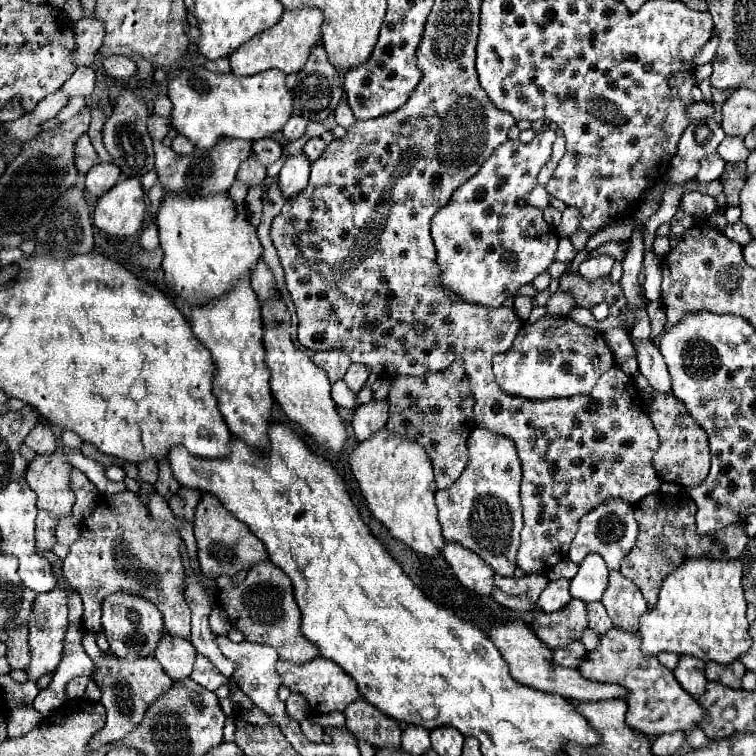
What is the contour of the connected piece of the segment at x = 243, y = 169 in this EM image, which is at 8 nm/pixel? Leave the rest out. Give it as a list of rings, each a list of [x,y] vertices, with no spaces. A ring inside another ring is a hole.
[[[254,156],[246,158],[246,160],[240,164],[238,180],[242,180],[244,184],[254,186],[254,184],[260,184],[264,178],[266,178],[266,166],[264,166],[260,160],[256,160]]]

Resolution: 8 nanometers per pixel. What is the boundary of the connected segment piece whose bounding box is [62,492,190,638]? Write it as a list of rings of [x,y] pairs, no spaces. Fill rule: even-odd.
[[[124,492],[118,500],[98,502],[62,564],[68,584],[80,592],[84,602],[82,626],[98,632],[102,628],[102,600],[110,592],[124,590],[154,602],[164,616],[166,632],[188,638],[190,608],[182,594],[182,544],[180,530],[172,522],[154,518],[134,492]]]

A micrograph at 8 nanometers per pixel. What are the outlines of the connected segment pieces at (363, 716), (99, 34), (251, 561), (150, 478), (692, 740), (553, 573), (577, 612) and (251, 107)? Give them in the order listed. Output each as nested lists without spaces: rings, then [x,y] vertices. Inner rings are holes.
[[[364,698],[354,700],[344,710],[346,728],[358,738],[370,742],[374,748],[398,748],[400,746],[400,724],[384,716],[376,706],[366,702]]]
[[[84,16],[74,24],[76,34],[76,64],[92,64],[98,48],[104,42],[104,22],[94,16]]]
[[[204,494],[196,514],[194,514],[194,534],[198,542],[198,560],[200,560],[200,570],[206,578],[216,578],[216,576],[234,576],[246,566],[254,566],[258,562],[264,562],[268,558],[264,544],[250,532],[246,524],[242,524],[238,518],[234,518],[216,496]]]
[[[144,460],[144,464],[138,464],[138,470],[140,470],[140,478],[148,484],[154,484],[156,478],[158,478],[158,466],[156,466],[156,460]]]
[[[692,728],[692,730],[686,734],[686,744],[688,744],[690,748],[702,748],[702,746],[706,746],[708,742],[710,742],[708,736],[704,736],[700,728]]]
[[[560,560],[560,564],[556,564],[550,572],[548,572],[548,578],[550,580],[558,580],[558,578],[568,578],[572,580],[578,572],[578,564],[574,564],[572,560]]]
[[[570,600],[562,610],[552,612],[552,614],[536,610],[530,626],[534,634],[538,636],[538,640],[552,650],[566,646],[572,638],[580,640],[584,628],[588,626],[584,602]]]
[[[204,66],[184,68],[170,84],[168,84],[168,98],[172,100],[172,114],[170,122],[178,134],[184,134],[196,148],[212,148],[220,138],[242,138],[256,142],[260,138],[272,136],[274,132],[282,130],[292,114],[292,96],[284,86],[284,74],[280,70],[266,70],[252,76],[236,76],[236,74],[216,74],[206,70]]]

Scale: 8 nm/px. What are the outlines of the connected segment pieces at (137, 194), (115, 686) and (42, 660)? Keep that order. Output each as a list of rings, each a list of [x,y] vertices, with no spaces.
[[[126,178],[108,192],[108,196],[100,196],[96,210],[94,210],[94,224],[106,234],[112,236],[134,236],[142,230],[146,218],[146,202],[144,202],[144,190],[140,186],[138,178]]]
[[[104,654],[100,662],[94,662],[94,672],[90,676],[98,688],[102,690],[102,704],[106,708],[106,726],[100,734],[90,740],[90,748],[100,748],[108,742],[122,740],[136,724],[140,724],[146,708],[172,686],[172,678],[162,670],[160,662],[154,656],[136,658],[136,660],[122,660],[114,654]]]
[[[62,582],[56,584],[56,590],[36,596],[32,604],[32,612],[28,618],[28,630],[30,630],[30,664],[24,670],[28,680],[38,680],[44,674],[50,674],[56,664],[60,662],[60,648],[64,638],[64,624],[68,624],[68,608],[66,608],[66,594],[62,590]]]

